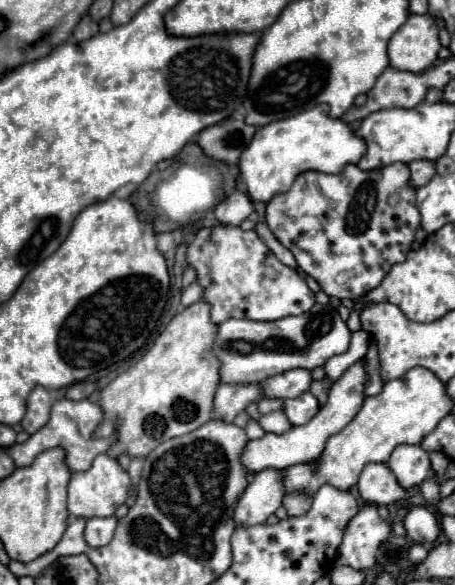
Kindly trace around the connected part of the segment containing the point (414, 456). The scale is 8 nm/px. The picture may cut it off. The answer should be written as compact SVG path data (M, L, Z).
M397 445L387 465L395 473L399 485L405 489L421 485L427 477L433 475L429 453L423 451L421 445Z

